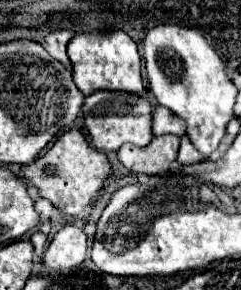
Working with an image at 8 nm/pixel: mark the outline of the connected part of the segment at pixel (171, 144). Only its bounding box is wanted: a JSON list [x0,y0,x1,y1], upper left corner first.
[119,136,179,174]

